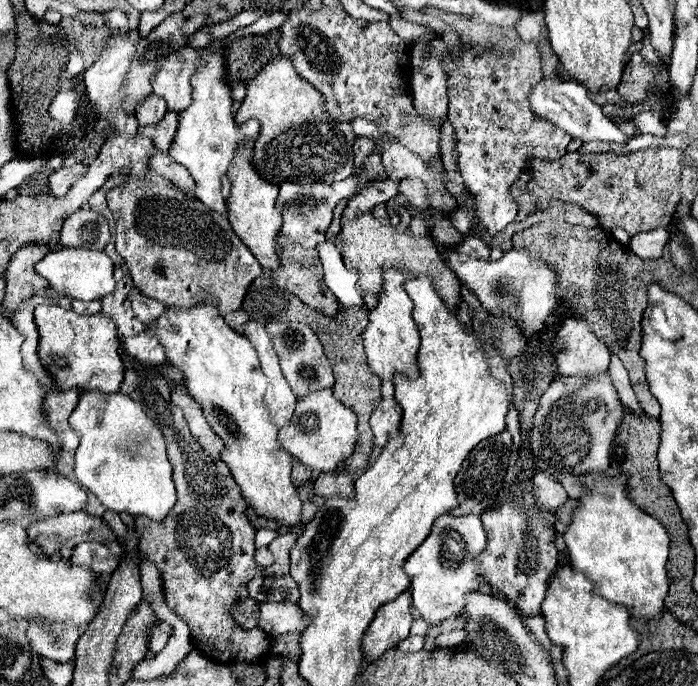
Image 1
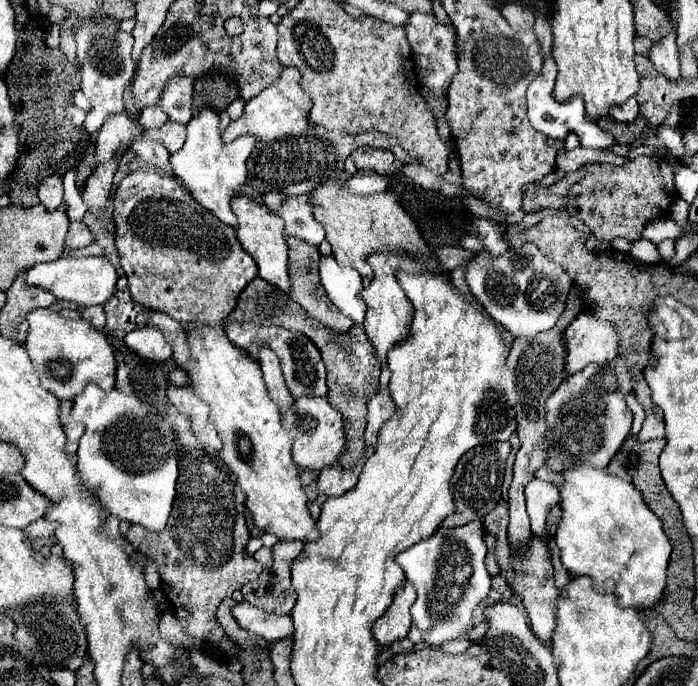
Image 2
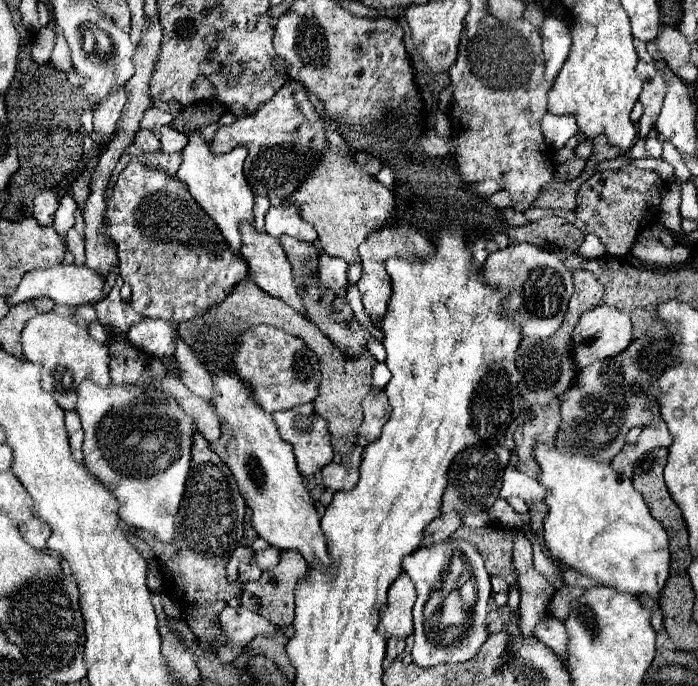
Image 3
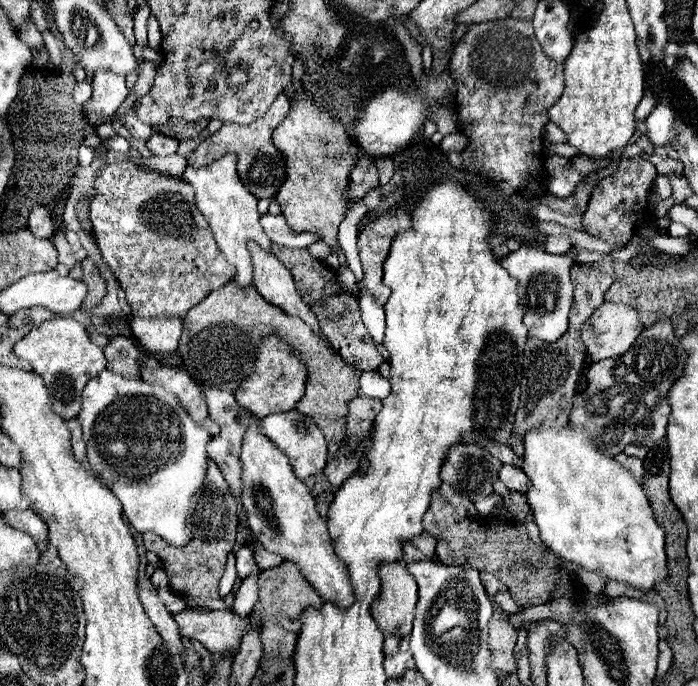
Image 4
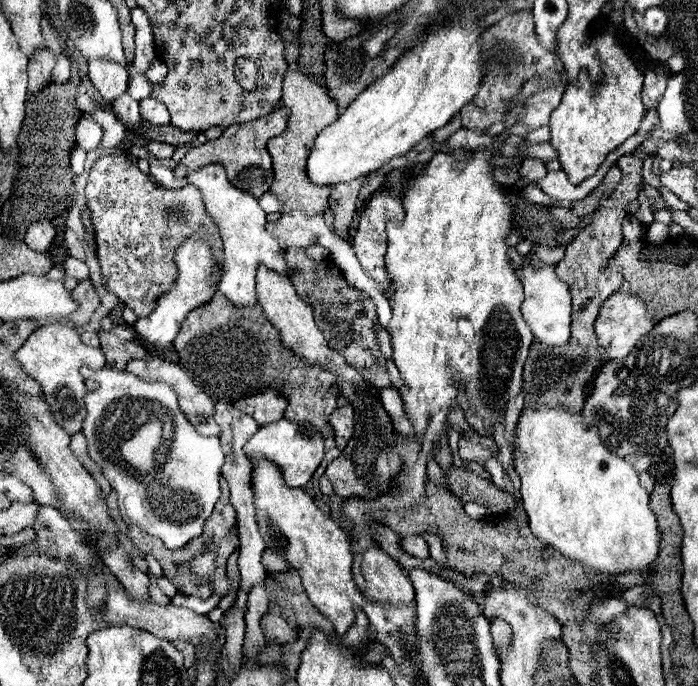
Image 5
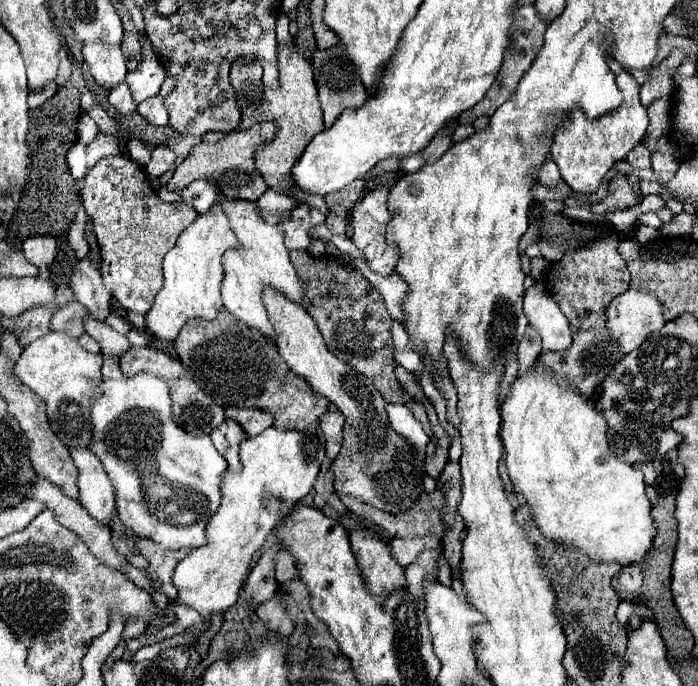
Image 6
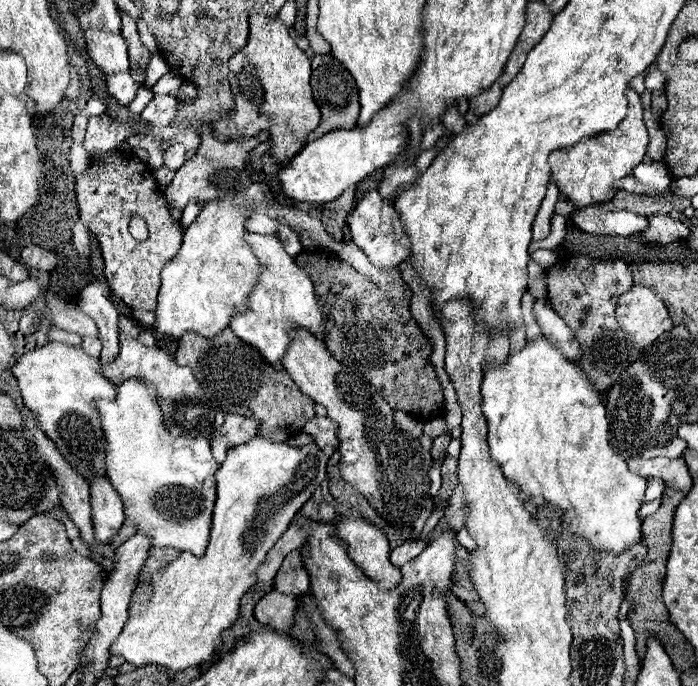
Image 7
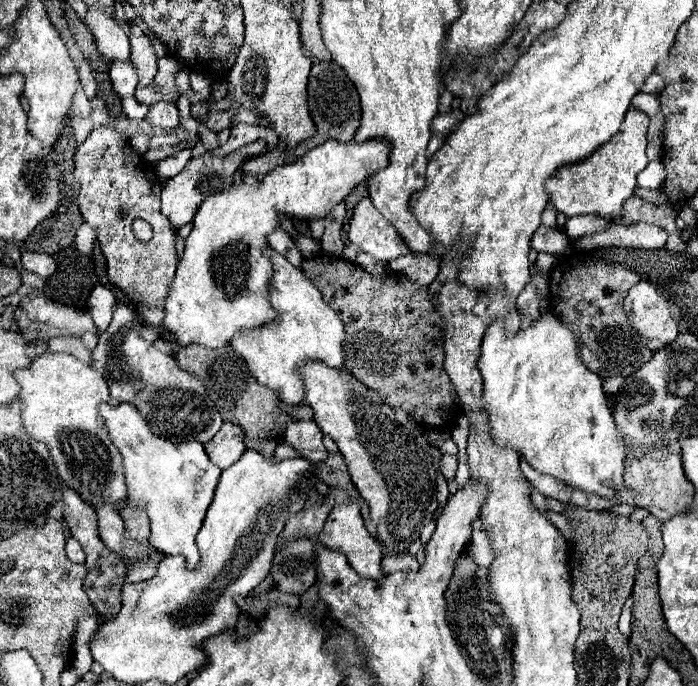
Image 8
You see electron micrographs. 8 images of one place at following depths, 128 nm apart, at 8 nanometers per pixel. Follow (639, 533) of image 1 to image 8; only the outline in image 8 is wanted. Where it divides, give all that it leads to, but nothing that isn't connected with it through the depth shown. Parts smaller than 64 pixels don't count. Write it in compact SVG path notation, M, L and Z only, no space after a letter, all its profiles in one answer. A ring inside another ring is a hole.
M554 314L540 318L526 330L508 336L502 322L490 324L482 340L480 354L480 374L484 378L484 404L488 408L490 432L496 446L512 448L518 454L524 454L528 464L556 480L582 490L586 494L610 496L614 500L614 490L604 482L622 486L624 478L624 442L616 432L612 412L608 408L606 392L602 390L602 380L598 374L590 372L578 360L578 342L576 336L562 324Z

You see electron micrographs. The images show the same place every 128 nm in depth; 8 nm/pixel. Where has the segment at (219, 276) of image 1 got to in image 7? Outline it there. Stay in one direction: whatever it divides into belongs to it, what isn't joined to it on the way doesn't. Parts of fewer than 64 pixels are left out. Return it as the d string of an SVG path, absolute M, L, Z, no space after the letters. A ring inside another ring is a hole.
M116 154L114 162L92 160L90 168L76 176L76 198L80 206L80 220L96 234L106 262L104 274L112 292L134 310L154 310L160 288L160 268L172 260L180 248L184 228L176 222L154 180L152 170L138 158L122 158ZM140 216L148 224L148 238L138 242L128 232L128 222Z

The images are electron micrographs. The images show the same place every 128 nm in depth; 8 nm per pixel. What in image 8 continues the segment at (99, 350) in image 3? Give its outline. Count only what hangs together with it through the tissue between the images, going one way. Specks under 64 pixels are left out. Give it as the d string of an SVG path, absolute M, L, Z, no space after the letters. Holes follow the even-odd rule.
M44 352L42 356L34 358L28 364L28 368L18 368L14 372L14 376L16 376L18 384L22 386L18 400L22 404L22 418L24 418L26 430L30 432L30 436L34 436L34 440L40 440L48 446L60 478L66 484L70 484L70 488L74 488L94 508L98 508L106 502L122 502L126 498L126 486L122 480L120 452L110 442L104 420L98 414L100 402L118 404L116 400L110 398L106 380L90 364L78 360L72 354L64 354L64 352Z

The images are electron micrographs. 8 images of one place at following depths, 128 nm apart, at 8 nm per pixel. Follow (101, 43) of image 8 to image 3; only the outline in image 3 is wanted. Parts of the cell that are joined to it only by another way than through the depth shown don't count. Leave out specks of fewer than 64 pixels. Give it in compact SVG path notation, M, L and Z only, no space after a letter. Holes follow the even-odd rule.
M120 88L118 92L110 94L110 98L106 98L102 104L96 106L96 112L94 112L94 132L104 136L104 142L102 142L104 148L108 146L108 142L114 138L114 134L118 130L118 120L120 120L124 102L126 102L126 94Z

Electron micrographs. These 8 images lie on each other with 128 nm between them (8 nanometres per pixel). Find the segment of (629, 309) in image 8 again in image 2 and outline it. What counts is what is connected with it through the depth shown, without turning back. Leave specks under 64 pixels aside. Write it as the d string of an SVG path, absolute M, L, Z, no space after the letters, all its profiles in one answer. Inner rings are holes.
M580 314L570 324L566 328L566 332L564 332L564 340L566 340L566 372L568 374L574 374L574 372L582 370L590 362L594 362L594 364L608 364L618 354L616 352L616 346L618 346L616 330L610 324L598 320L598 318L590 316L590 314Z

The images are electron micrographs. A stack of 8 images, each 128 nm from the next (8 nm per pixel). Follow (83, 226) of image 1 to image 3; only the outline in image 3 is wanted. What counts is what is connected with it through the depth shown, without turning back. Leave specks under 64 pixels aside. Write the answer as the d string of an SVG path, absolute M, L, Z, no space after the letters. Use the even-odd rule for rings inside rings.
M70 228L66 234L68 250L74 254L76 264L84 264L84 236L76 232L76 228Z

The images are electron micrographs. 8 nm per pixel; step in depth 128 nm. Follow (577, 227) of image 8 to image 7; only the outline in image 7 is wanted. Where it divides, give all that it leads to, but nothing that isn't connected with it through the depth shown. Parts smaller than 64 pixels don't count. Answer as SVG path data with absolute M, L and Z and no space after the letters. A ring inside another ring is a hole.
M588 206L572 216L574 224L590 234L620 234L632 236L642 232L648 226L648 216L640 216L634 212L602 212L598 206Z

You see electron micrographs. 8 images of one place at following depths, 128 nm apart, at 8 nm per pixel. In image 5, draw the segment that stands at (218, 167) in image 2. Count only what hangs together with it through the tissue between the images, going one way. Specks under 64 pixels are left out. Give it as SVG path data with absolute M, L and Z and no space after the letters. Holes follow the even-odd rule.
M200 168L196 172L190 172L186 180L200 190L202 202L206 206L206 214L220 228L220 236L224 242L226 268L218 284L218 290L238 306L246 306L246 304L254 306L256 304L254 276L256 276L258 264L266 264L268 268L274 268L276 272L288 274L284 250L278 246L278 240L264 230L266 214L258 206L258 198L232 186L226 176L226 168Z

